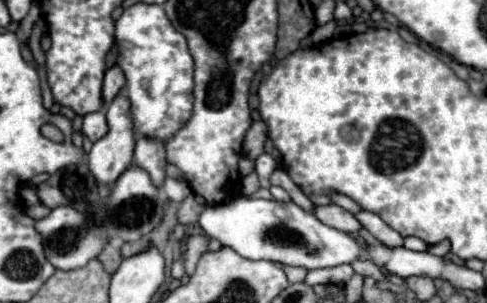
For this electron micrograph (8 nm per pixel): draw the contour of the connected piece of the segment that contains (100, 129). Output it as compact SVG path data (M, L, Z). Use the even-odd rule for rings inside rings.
M95 111L85 115L83 119L83 133L91 139L91 141L99 141L99 137L107 135L107 125L105 125L105 113Z

